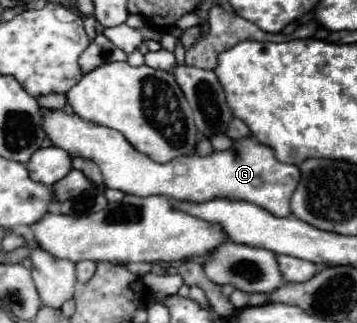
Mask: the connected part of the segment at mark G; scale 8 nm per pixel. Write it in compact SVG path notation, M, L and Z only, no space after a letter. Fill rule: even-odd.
M42 109L42 127L52 145L66 149L70 157L84 157L94 161L102 171L104 185L128 195L164 195L176 201L208 201L214 197L230 197L250 201L276 217L288 217L290 197L300 181L300 171L296 165L280 163L270 147L256 143L254 139L234 141L234 147L228 151L214 151L206 157L178 157L160 165L138 153L122 133L98 123L90 123L76 113L66 113L62 109Z

